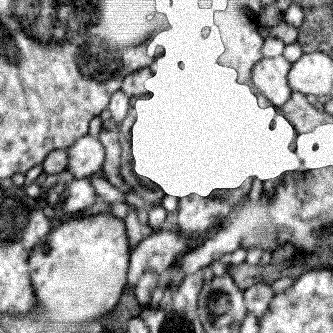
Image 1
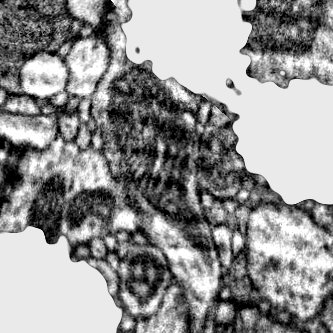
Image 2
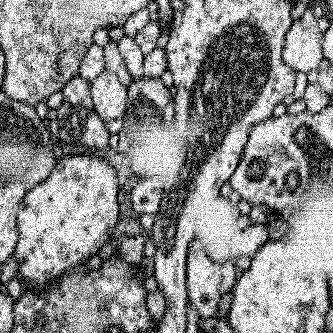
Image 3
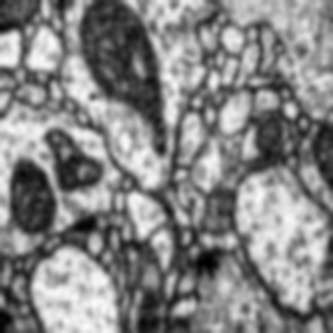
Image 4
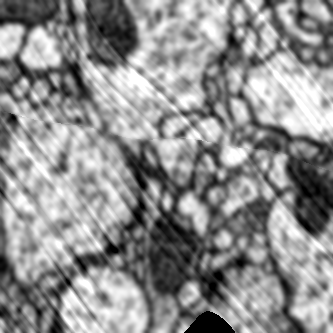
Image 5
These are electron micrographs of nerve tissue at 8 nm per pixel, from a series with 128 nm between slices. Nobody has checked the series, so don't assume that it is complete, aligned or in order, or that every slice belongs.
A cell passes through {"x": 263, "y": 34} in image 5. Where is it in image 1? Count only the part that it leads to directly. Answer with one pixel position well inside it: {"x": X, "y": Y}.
{"x": 109, "y": 135}

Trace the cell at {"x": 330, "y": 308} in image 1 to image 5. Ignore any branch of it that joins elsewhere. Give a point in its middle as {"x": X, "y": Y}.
{"x": 101, "y": 314}

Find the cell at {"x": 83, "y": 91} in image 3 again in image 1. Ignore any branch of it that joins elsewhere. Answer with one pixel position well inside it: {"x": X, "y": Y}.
{"x": 54, "y": 162}

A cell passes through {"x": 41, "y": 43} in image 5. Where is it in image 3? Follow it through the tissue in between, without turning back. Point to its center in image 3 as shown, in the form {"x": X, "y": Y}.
{"x": 301, "y": 49}

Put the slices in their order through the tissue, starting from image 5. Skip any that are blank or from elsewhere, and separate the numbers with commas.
5, 4, 3, 2, 1

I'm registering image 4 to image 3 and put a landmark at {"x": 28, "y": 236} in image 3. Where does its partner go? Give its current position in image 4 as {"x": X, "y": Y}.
{"x": 318, "y": 249}

